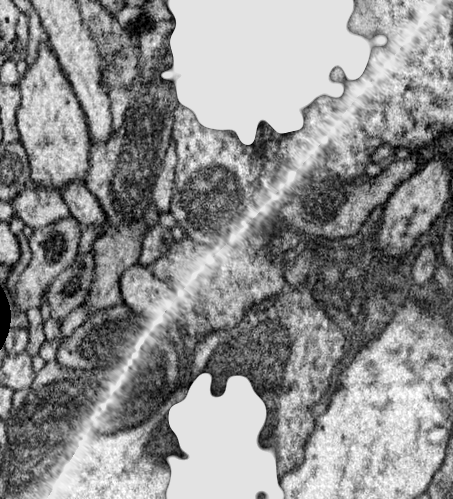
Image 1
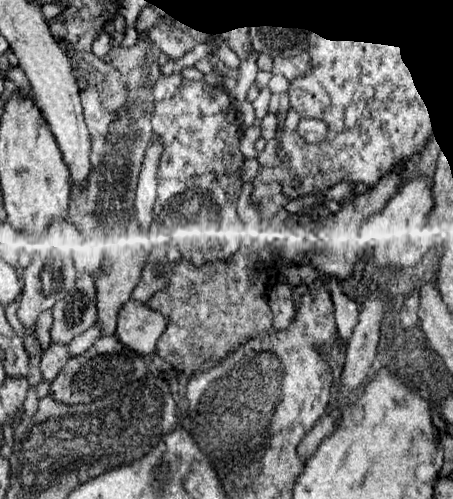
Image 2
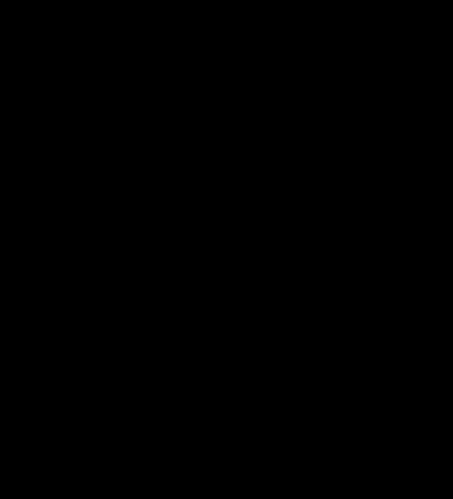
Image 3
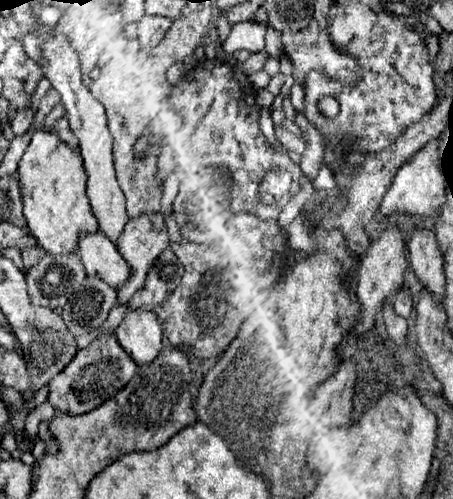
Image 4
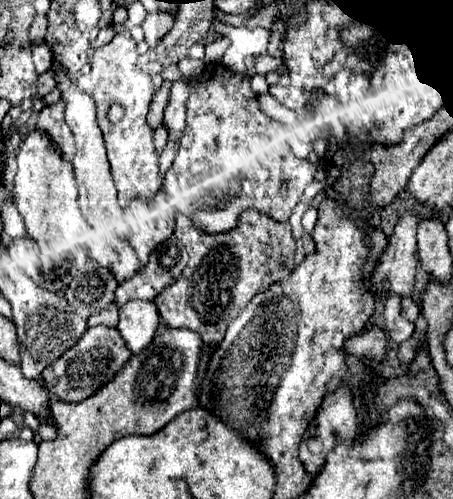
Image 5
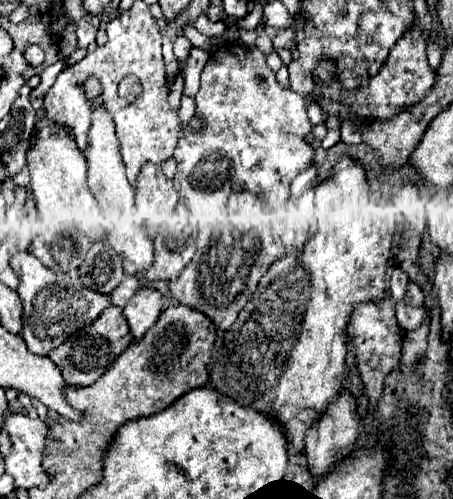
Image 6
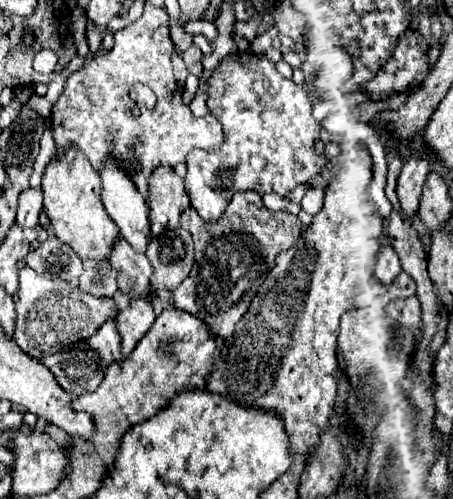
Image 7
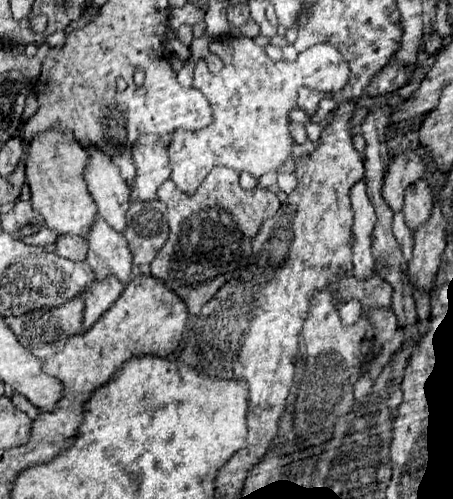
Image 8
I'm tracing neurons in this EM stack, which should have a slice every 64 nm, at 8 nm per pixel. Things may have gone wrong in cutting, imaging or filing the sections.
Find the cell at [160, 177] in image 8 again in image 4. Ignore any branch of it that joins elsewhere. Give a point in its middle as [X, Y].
[145, 239]

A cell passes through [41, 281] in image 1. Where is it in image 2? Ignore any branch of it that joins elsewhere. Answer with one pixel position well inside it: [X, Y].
[50, 279]

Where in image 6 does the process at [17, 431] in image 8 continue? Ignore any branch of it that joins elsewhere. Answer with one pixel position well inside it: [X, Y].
[29, 436]

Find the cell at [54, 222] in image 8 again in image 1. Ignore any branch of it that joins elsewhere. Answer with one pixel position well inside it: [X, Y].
[52, 125]

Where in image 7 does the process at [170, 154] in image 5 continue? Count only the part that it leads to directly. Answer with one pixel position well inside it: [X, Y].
[199, 107]

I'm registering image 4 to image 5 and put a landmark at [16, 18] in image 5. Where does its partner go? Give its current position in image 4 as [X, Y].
[21, 29]

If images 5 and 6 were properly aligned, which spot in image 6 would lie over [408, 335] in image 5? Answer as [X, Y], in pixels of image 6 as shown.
[415, 321]

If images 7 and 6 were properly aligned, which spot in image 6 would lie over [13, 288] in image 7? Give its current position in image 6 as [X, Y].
[18, 279]

